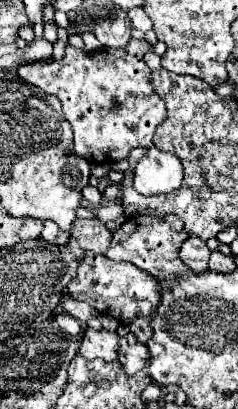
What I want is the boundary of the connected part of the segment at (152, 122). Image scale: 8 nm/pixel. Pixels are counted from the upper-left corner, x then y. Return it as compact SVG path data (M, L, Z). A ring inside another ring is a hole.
M129 40L125 48L99 48L95 52L83 52L73 46L67 46L63 60L37 60L27 62L19 68L19 76L53 94L63 104L63 114L69 120L73 134L75 134L75 152L77 156L87 158L93 164L113 164L117 160L125 160L129 152L137 146L151 148L153 146L153 132L157 124L161 124L167 116L163 100L151 88L151 70L143 62L143 54L149 50L145 40Z

